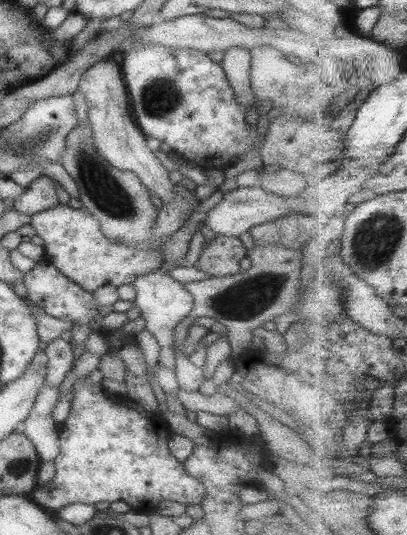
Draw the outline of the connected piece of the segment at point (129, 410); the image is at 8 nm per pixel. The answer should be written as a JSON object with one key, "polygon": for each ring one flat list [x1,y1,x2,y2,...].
{"polygon":[[86,376,75,380,73,390,70,390,70,412,58,432,59,452,53,459,54,476,45,487,31,492,32,501,50,512,56,512,56,509,72,503,93,506,100,502,110,504,116,501,128,504,134,511,140,507,157,507,163,500,184,506,200,506,204,502,206,491,202,483,184,470,182,462,178,462,170,454,166,443,173,433,164,429,159,414,146,412,134,400,107,392,100,384,87,386,85,378]]}

